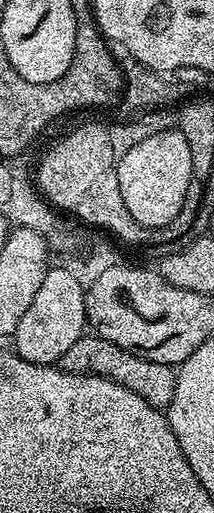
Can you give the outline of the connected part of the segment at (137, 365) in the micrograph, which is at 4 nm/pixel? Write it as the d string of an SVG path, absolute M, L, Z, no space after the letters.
M86 332L74 345L60 357L60 369L78 376L98 376L106 380L114 380L114 384L122 384L122 388L130 388L130 392L138 392L146 404L164 410L170 400L174 400L174 384L176 370L166 364L158 364L154 360L146 360L134 352L126 352L118 348L118 344L110 344L110 340L102 340L98 335Z

